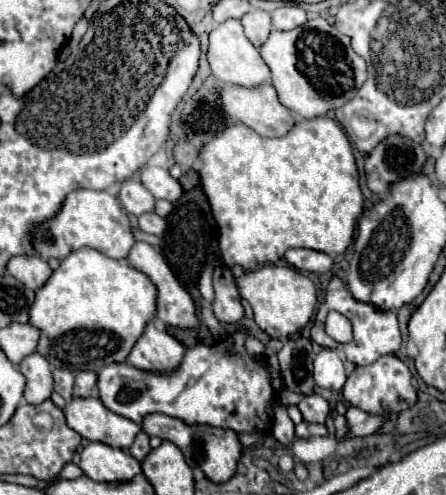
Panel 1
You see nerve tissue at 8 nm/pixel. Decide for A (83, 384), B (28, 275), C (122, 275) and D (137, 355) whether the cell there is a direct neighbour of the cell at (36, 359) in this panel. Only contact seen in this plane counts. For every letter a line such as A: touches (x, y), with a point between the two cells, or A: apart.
A: apart
B: apart
C: touches (45, 357)
D: apart

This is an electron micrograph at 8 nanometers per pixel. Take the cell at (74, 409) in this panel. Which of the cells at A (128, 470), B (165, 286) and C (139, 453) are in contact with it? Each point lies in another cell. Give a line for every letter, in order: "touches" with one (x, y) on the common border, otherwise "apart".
A: touches (109, 445)
B: apart
C: touches (134, 439)

